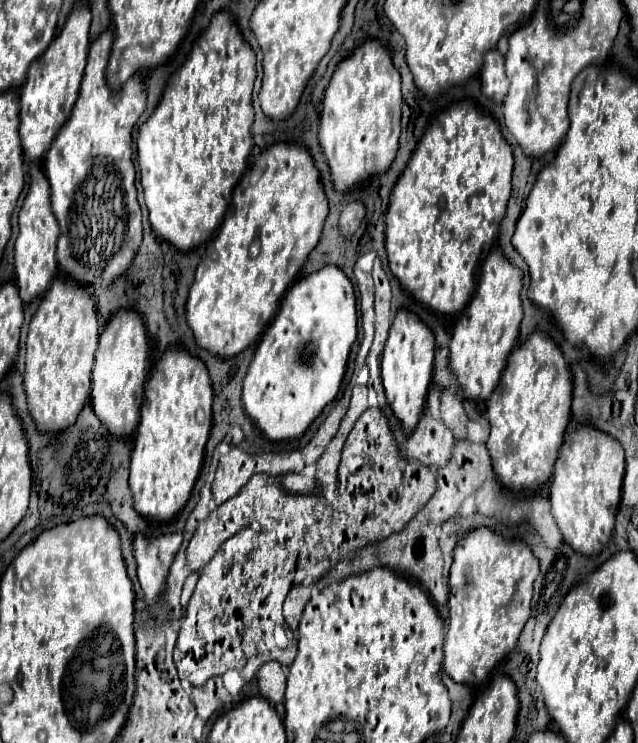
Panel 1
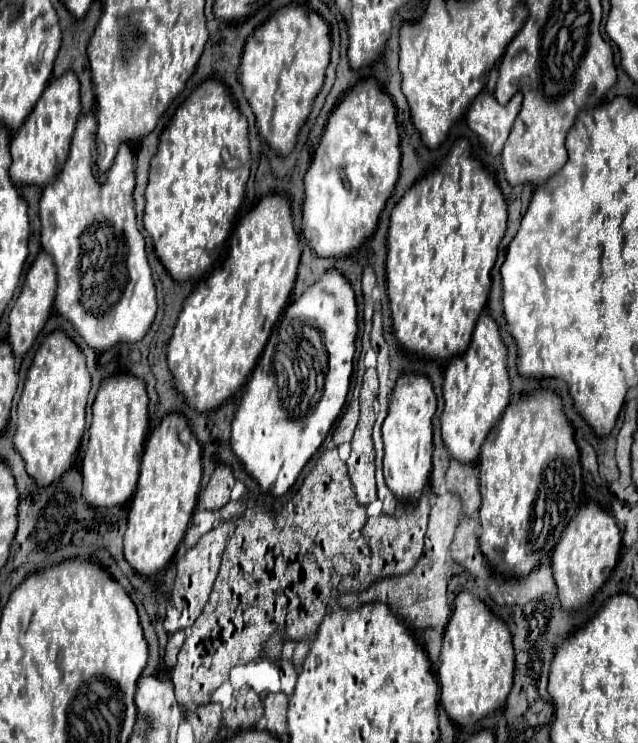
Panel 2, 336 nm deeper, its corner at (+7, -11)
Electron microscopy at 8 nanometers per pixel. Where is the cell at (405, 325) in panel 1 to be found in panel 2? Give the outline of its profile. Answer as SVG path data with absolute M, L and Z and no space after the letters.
M401 373L391 393L389 411L381 427L381 437L385 445L385 459L383 459L385 481L393 491L393 495L399 495L399 499L413 499L413 495L421 495L423 487L429 481L431 451L433 451L431 419L435 415L435 409L437 401L433 395L431 379L419 373Z

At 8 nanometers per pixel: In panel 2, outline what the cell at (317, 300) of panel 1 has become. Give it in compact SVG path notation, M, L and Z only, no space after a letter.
M337 269L325 271L315 285L311 285L285 309L281 321L277 321L277 327L271 333L249 383L245 385L231 425L231 447L243 461L245 469L259 481L263 491L275 495L287 493L339 417L351 385L357 329L355 293L349 281Z

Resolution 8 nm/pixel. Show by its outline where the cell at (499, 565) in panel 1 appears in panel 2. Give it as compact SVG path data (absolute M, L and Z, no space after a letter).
M461 591L455 597L453 615L445 627L441 667L437 671L441 705L447 715L455 723L469 727L503 707L513 685L513 667L515 653L507 625L497 619L479 597Z

